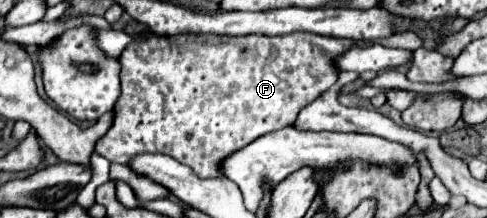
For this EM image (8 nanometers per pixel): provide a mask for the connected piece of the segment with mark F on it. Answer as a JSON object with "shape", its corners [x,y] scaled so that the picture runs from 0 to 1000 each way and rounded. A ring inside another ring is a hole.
{"shape":[[[265,96],[253,133],[261,161],[285,161],[285,188],[273,188],[257,216],[257,234],[244,261],[248,289],[248,445],[240,454],[236,491],[232,491],[232,573],[228,592],[199,647],[195,693],[211,720],[220,720],[228,748],[261,748],[269,739],[269,720],[277,720],[281,702],[339,702],[347,720],[355,720],[359,739],[372,739],[376,757],[388,757],[409,812],[454,812],[454,794],[446,794],[446,739],[454,739],[454,720],[470,720],[470,702],[495,683],[499,665],[520,656],[524,638],[532,638],[544,610],[556,601],[573,601],[589,573],[598,573],[610,546],[610,518],[634,482],[634,463],[647,463],[659,427],[667,427],[676,399],[684,399],[692,381],[692,344],[696,317],[688,298],[692,261],[704,252],[713,225],[721,225],[725,206],[733,216],[758,216],[758,206],[786,206],[786,216],[815,216],[815,225],[840,225],[852,234],[864,216],[864,179],[848,151],[819,151],[819,161],[803,161],[791,179],[696,179],[696,170],[671,170],[671,161],[647,161],[647,151],[622,151],[622,142],[606,142],[606,151],[589,151],[589,161],[532,161],[532,151],[511,151],[511,161],[495,161],[495,170],[474,170],[474,161],[433,161],[433,151],[413,151],[413,161],[396,161],[396,151],[368,151],[368,161],[322,161],[310,151],[298,115],[281,106],[281,96]]]}

